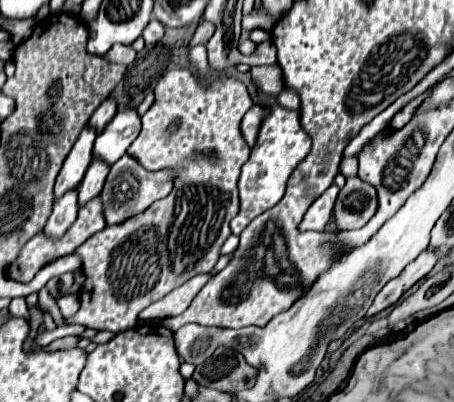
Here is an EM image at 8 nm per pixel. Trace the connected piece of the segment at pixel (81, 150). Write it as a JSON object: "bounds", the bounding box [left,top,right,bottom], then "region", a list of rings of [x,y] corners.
{"bounds":[54,126,96,198],"region":[[[84,126],[84,132],[80,132],[72,152],[64,160],[64,166],[58,174],[58,180],[56,180],[56,186],[54,186],[56,198],[60,198],[64,192],[76,188],[82,182],[82,178],[88,170],[88,164],[92,162],[94,140],[96,140],[96,130],[90,128],[90,126]]]}

